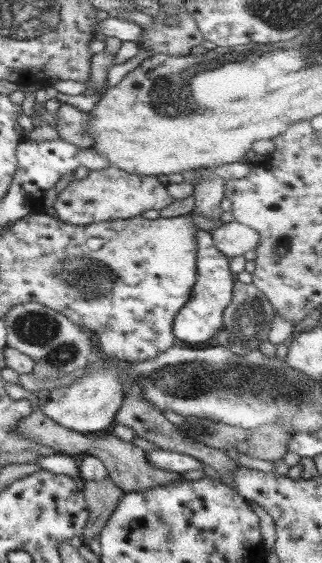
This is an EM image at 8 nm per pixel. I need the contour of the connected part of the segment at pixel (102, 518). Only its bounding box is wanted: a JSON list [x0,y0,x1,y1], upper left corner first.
[80,478,124,544]

